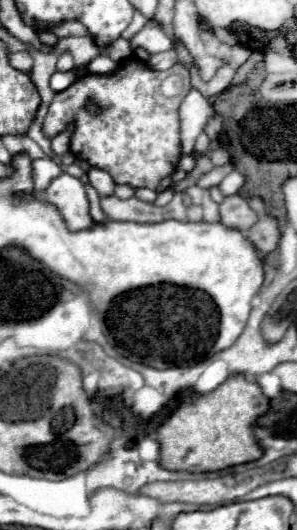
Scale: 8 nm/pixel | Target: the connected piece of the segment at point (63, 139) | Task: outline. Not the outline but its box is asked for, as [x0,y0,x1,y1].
[51,134,71,156]

